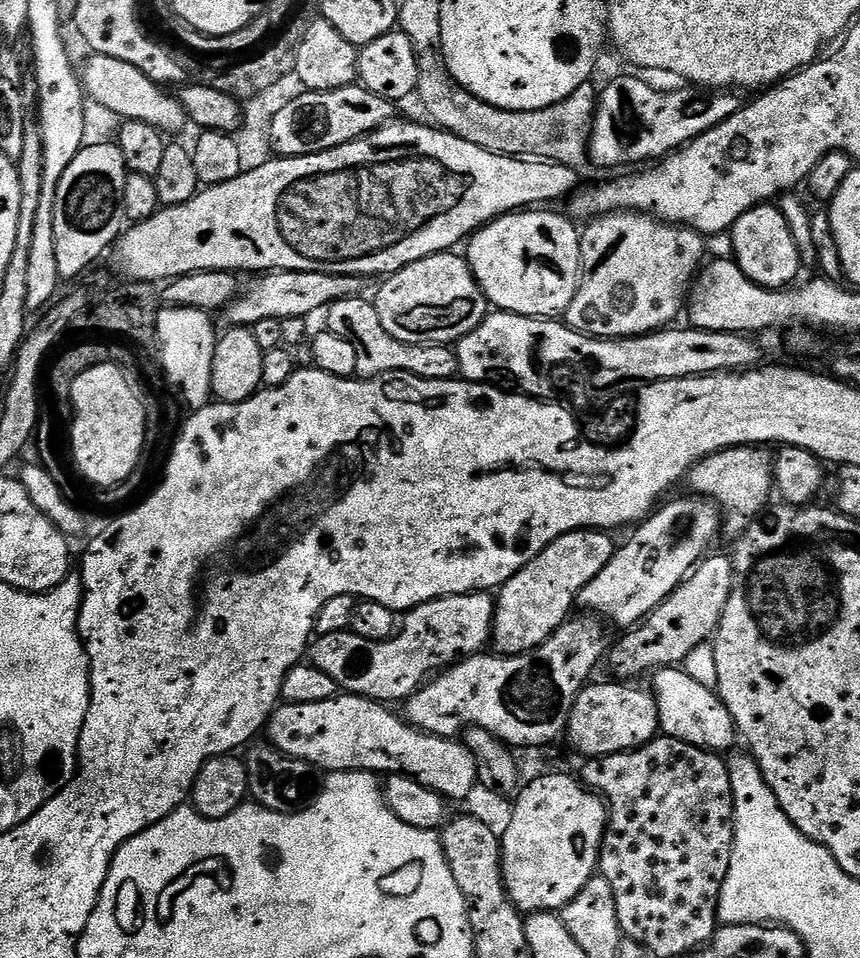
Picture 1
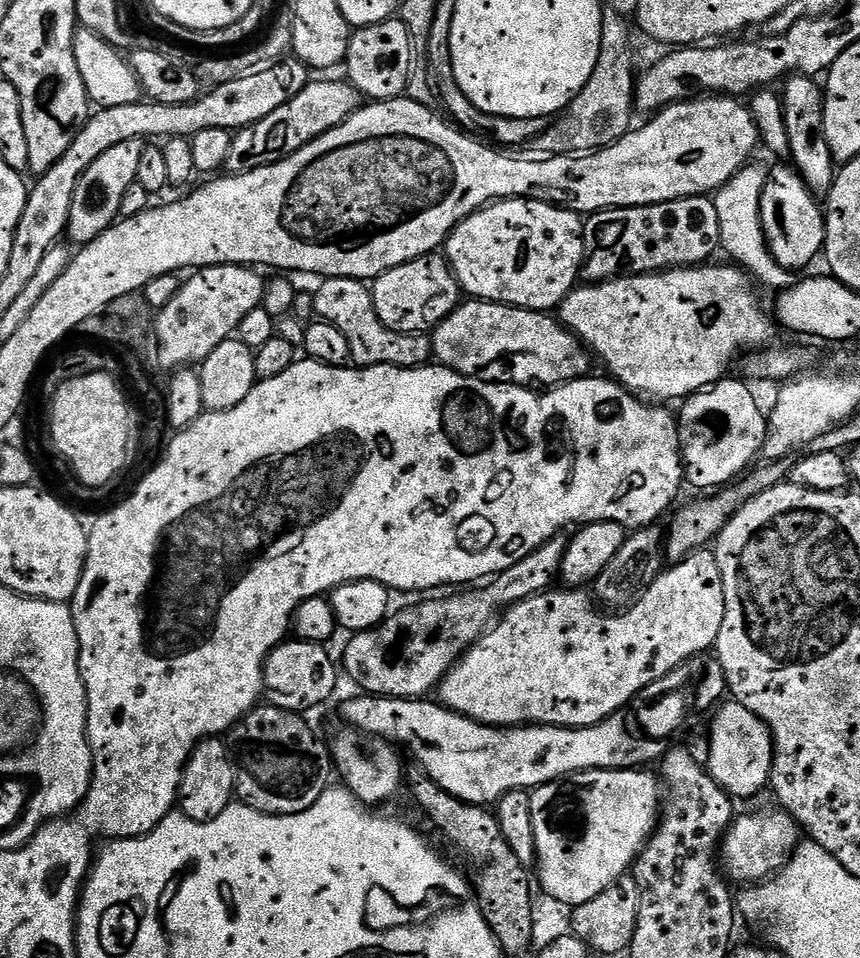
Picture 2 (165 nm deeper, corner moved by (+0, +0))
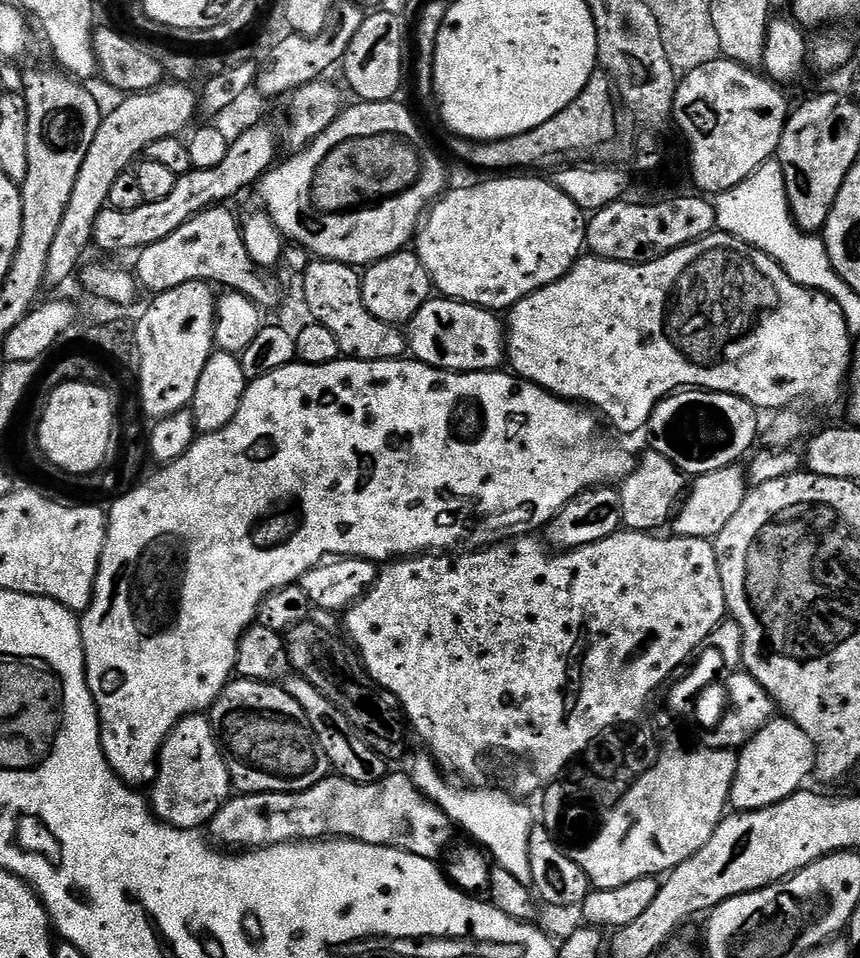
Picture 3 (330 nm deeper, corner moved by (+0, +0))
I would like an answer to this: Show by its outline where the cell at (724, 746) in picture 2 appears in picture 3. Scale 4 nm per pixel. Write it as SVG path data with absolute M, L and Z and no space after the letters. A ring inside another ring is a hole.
M773 718L748 737L744 747L739 749L736 761L738 770L736 777L732 779L731 807L736 812L757 812L759 808L774 806L790 798L805 787L804 779L810 776L816 762L816 748L807 734L794 721L787 718Z

